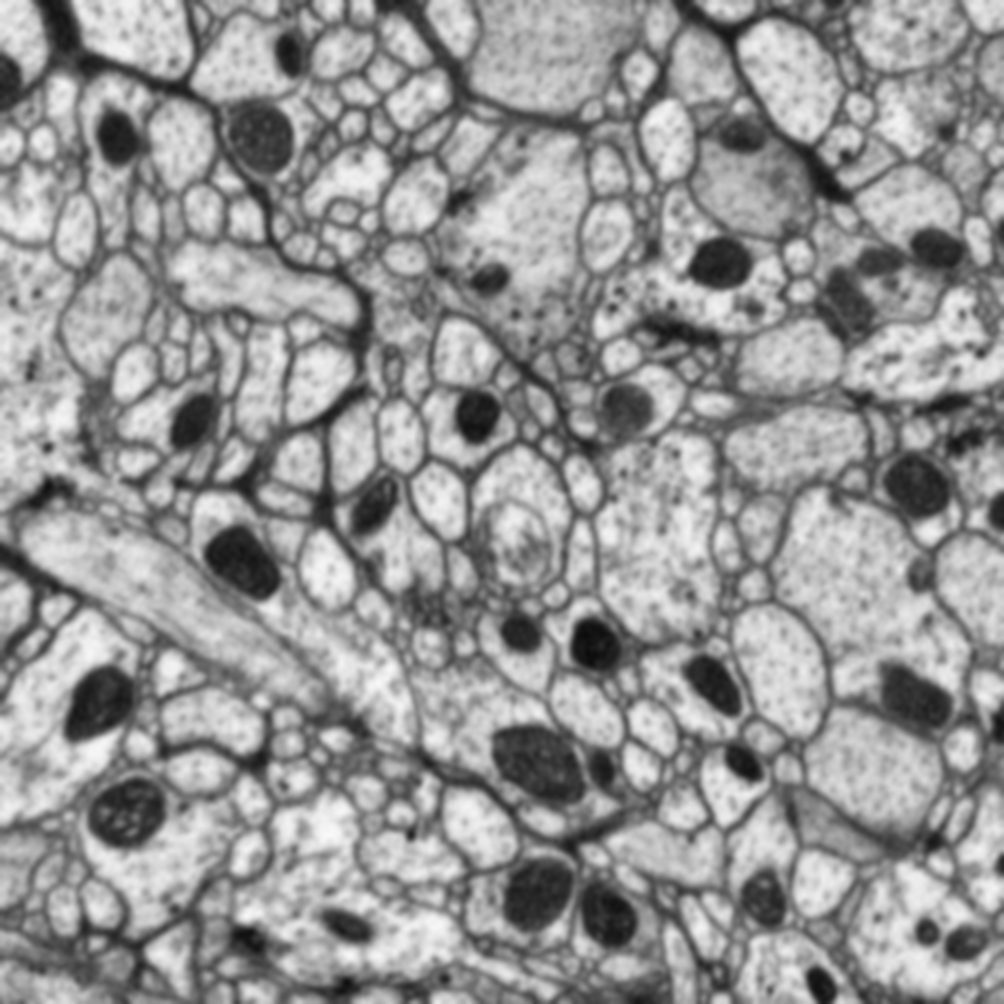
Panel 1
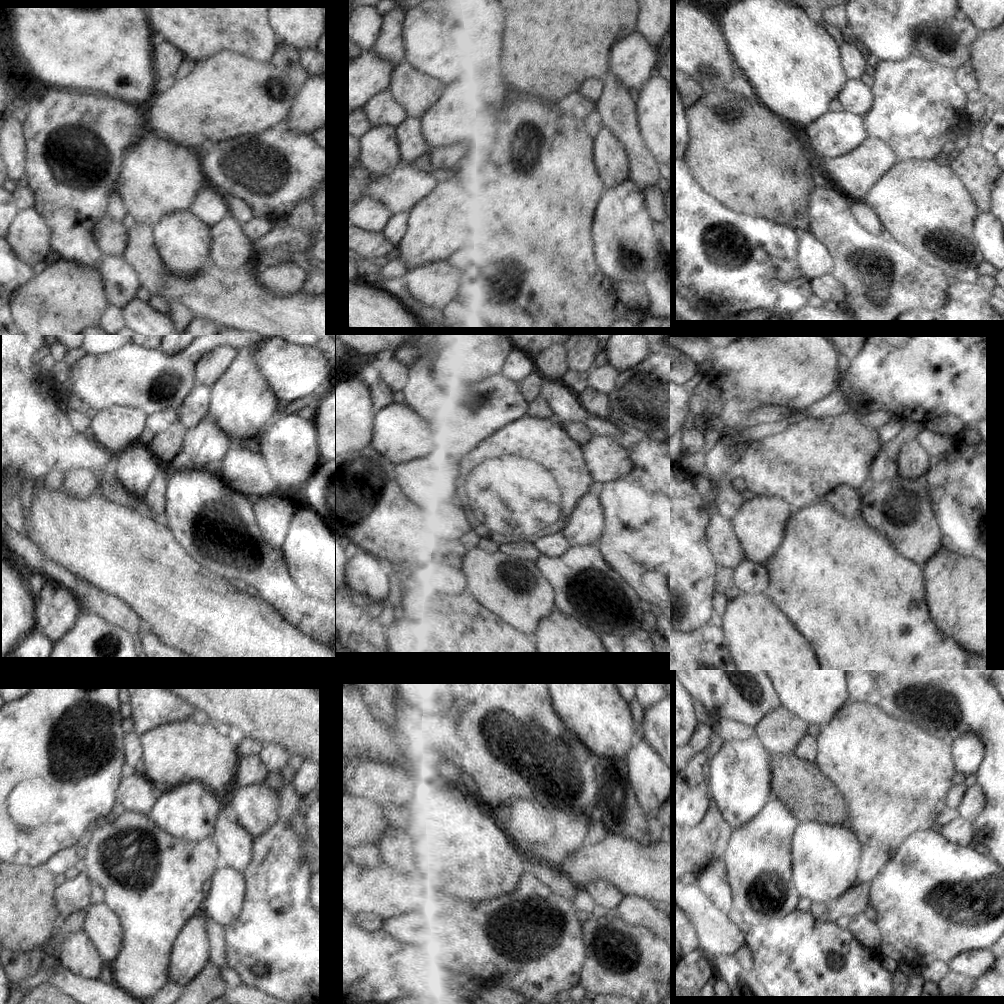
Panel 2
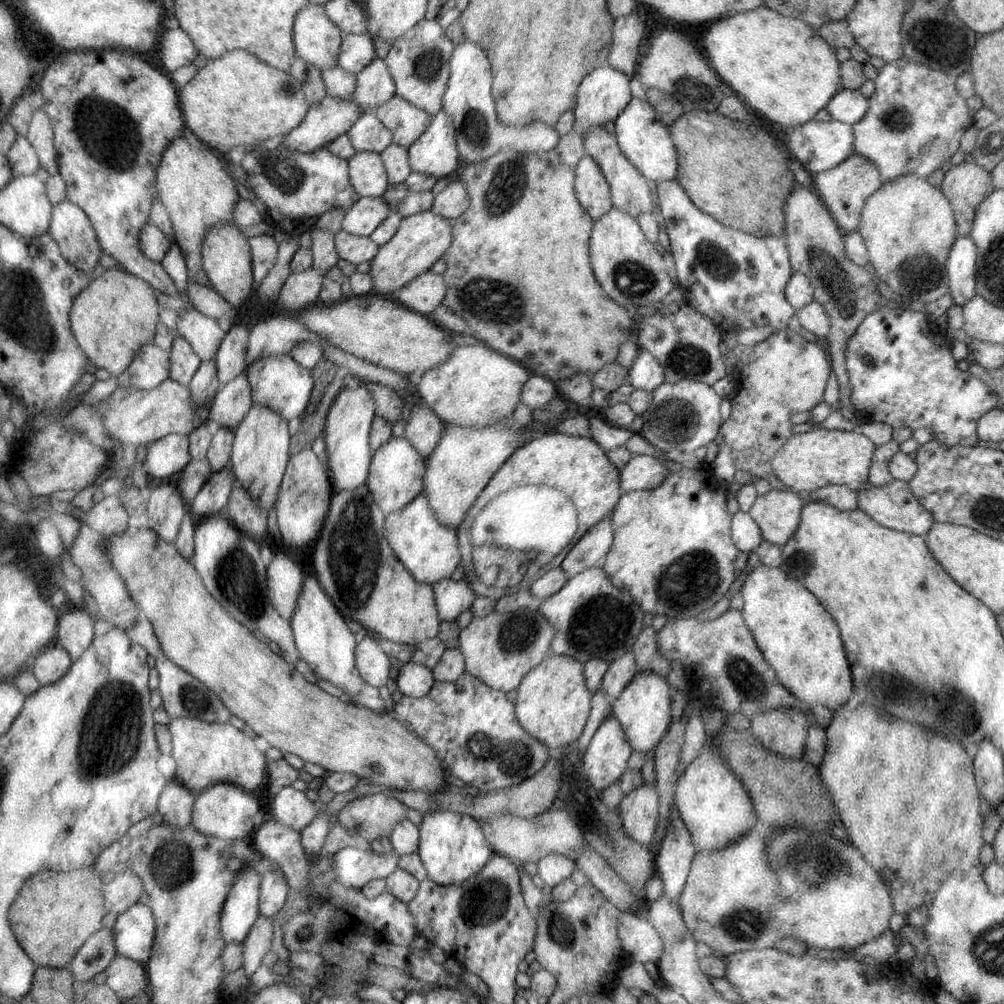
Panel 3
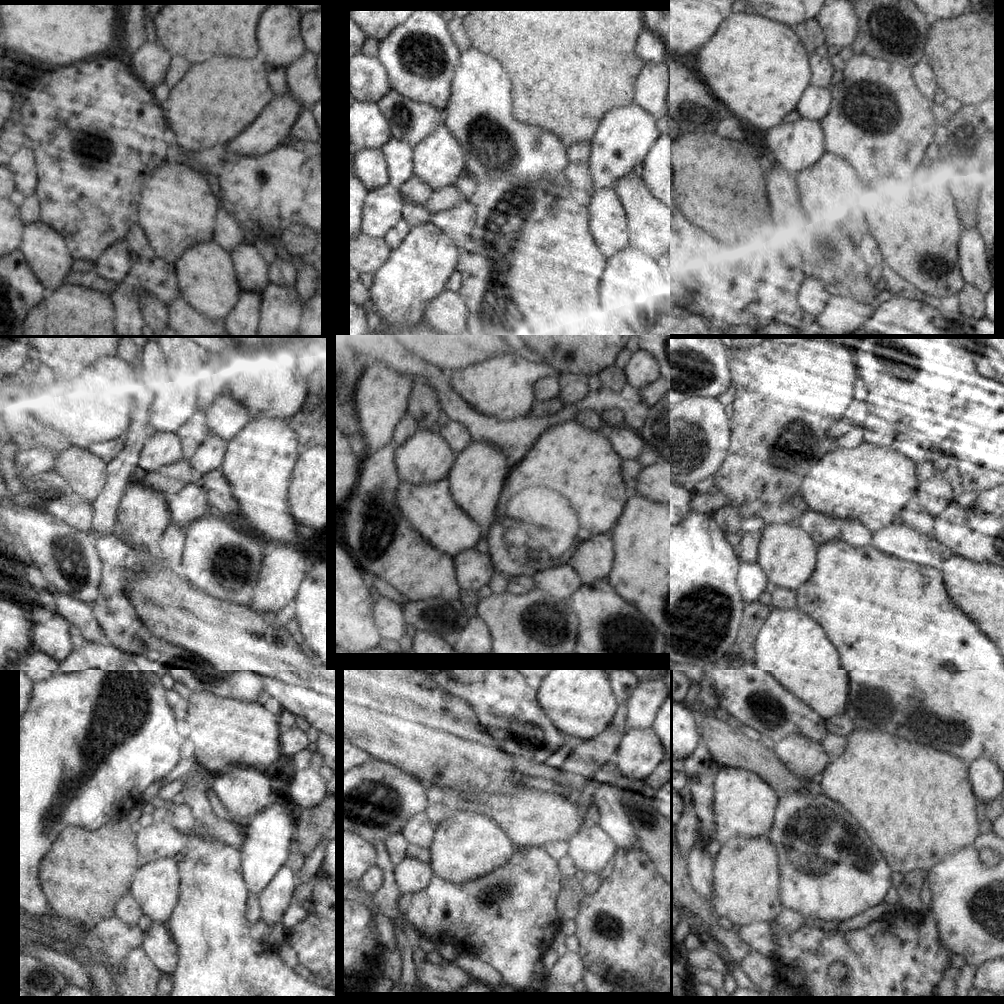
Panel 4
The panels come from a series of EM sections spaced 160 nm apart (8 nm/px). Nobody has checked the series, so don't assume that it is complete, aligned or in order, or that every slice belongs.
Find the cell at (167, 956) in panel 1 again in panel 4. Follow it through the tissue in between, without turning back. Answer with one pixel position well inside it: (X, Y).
(264, 854)

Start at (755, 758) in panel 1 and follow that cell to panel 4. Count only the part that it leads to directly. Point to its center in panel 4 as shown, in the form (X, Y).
(744, 805)

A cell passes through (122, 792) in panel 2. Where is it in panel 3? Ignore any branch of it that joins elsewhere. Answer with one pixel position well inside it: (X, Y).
(177, 804)

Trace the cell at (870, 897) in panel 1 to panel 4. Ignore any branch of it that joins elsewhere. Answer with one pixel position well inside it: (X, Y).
(982, 914)

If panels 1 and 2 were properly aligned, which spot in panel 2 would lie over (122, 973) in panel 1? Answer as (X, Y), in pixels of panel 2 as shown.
(133, 1002)

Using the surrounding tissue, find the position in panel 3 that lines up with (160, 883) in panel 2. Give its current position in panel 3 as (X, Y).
(197, 874)

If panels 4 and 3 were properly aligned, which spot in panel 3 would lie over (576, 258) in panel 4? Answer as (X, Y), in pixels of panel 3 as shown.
(565, 235)

